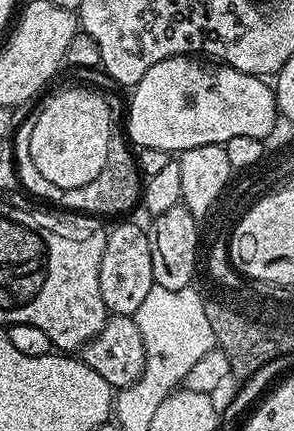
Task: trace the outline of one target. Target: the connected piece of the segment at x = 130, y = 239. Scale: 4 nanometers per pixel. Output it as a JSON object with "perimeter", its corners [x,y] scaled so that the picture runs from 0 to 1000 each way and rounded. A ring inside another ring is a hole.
{"perimeter":[[[405,522],[364,541],[357,582],[344,592],[344,694],[357,694],[367,729],[442,735],[480,712],[493,684],[531,661],[520,647],[514,555],[497,529],[473,522]]]}

